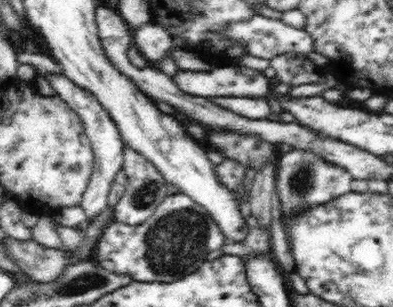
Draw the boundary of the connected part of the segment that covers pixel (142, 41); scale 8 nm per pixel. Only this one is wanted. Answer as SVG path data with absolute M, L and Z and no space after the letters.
M147 22L141 28L133 29L133 42L141 55L151 63L160 64L173 48L172 37L161 25Z

